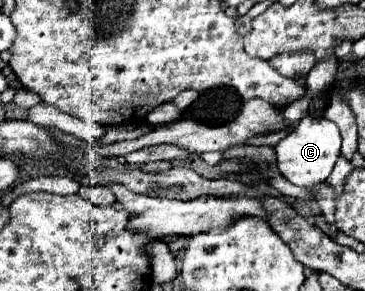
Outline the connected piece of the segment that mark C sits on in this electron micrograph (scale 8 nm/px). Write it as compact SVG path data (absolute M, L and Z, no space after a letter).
M306 116L274 147L278 171L298 187L313 187L325 181L340 155L341 135L337 125L324 117Z

